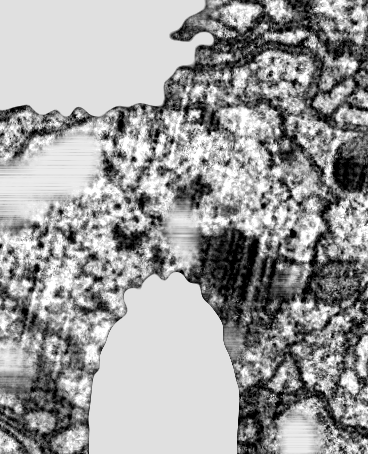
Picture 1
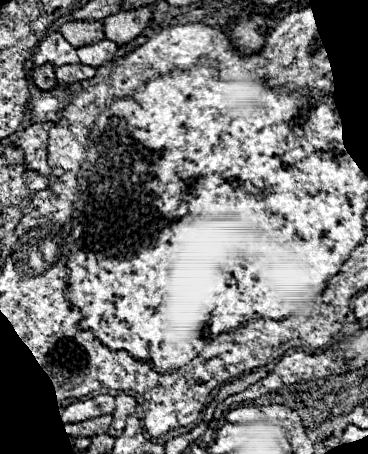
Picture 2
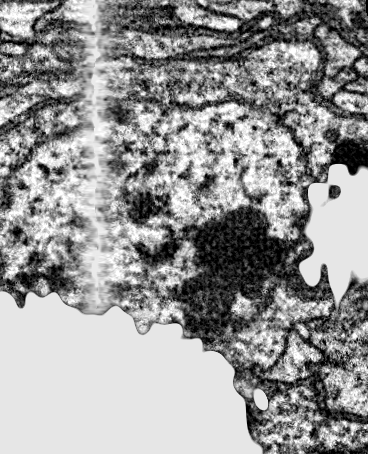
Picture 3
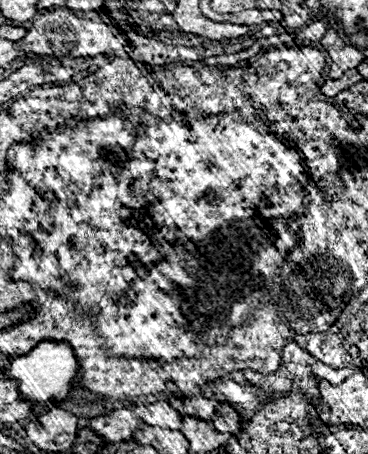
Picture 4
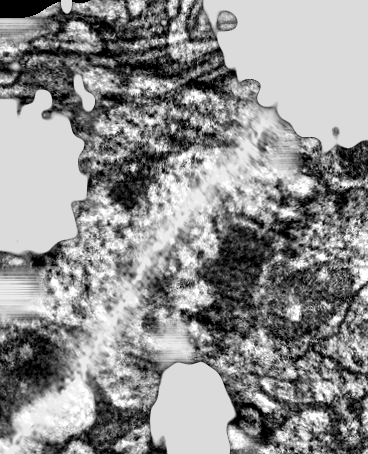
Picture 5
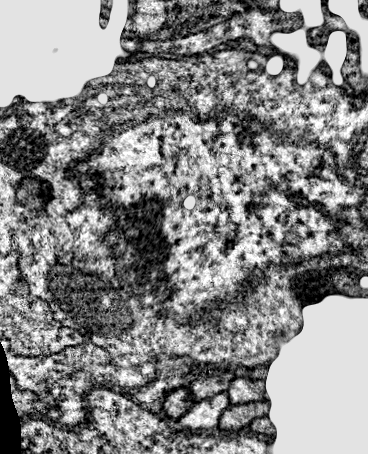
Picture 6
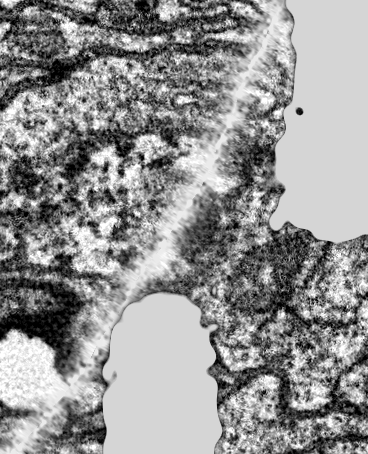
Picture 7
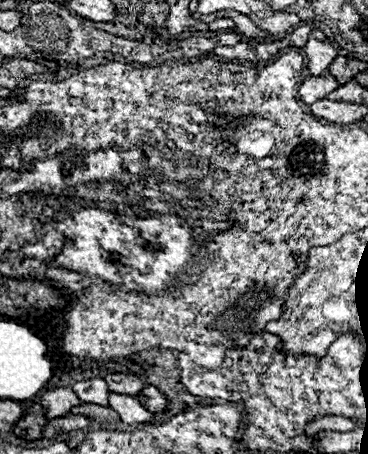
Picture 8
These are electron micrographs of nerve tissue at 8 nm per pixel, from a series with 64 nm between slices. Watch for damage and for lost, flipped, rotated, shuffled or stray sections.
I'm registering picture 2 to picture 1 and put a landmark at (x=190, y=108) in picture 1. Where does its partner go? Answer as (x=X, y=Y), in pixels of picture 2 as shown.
(x=232, y=331)

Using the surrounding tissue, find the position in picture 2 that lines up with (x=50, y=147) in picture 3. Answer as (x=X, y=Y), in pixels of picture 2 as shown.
(x=348, y=245)

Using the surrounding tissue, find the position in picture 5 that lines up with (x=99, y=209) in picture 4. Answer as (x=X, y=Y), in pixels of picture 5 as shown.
(x=110, y=251)

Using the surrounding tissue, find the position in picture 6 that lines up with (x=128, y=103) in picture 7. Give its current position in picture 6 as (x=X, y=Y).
(x=206, y=96)

